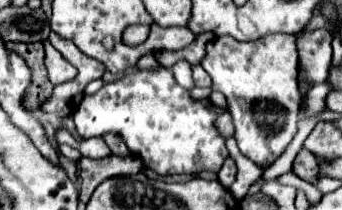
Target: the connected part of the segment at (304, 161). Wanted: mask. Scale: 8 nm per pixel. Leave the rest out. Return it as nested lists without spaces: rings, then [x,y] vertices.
[[[300,150],[294,160],[294,172],[298,178],[316,184],[318,182],[318,158],[310,150]]]

